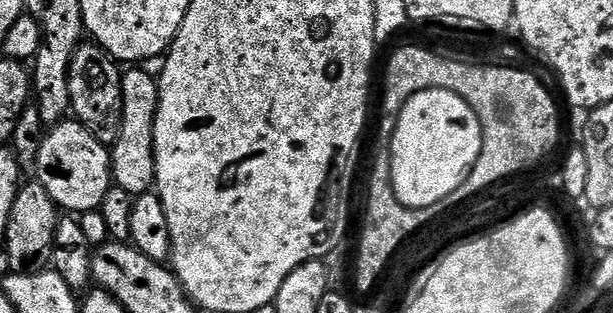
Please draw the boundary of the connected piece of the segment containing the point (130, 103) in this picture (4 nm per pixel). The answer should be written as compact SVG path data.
M129 67L122 72L123 87L123 127L119 139L111 147L113 179L123 191L147 193L154 188L157 172L155 171L155 119L159 107L157 77L149 74L145 67Z

